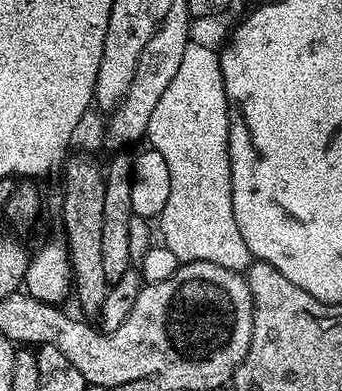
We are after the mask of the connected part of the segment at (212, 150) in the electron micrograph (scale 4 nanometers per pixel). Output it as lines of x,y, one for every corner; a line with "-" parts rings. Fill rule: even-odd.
198,41
191,42
189,47
184,49
184,57
180,57
180,70
176,72
176,77
172,77
172,82
168,84
168,89
164,89
164,94
160,97
160,102
156,104
156,109
152,112
152,121
148,121
146,139
149,146
160,157
164,157
164,162
168,164
168,177
172,177
172,190
168,192
168,205
164,205
160,216
162,223
161,242
176,255
182,263
195,263
196,261
208,261
212,265
224,265
224,269
245,272
252,262
252,256
248,245
244,245
244,237
240,237
240,229
236,229
236,213
232,213
232,169
230,168
230,106
226,103
226,90
222,81
222,66
220,55
216,50
205,47

